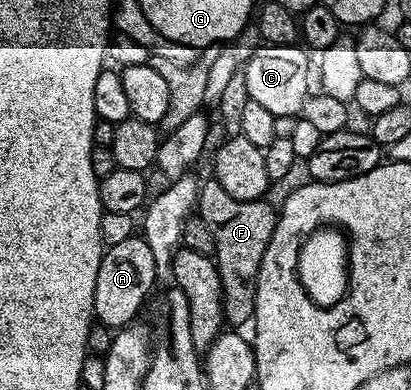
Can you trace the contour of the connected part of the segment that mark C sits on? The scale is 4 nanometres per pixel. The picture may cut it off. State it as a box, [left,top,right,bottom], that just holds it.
[244,45,349,136]

